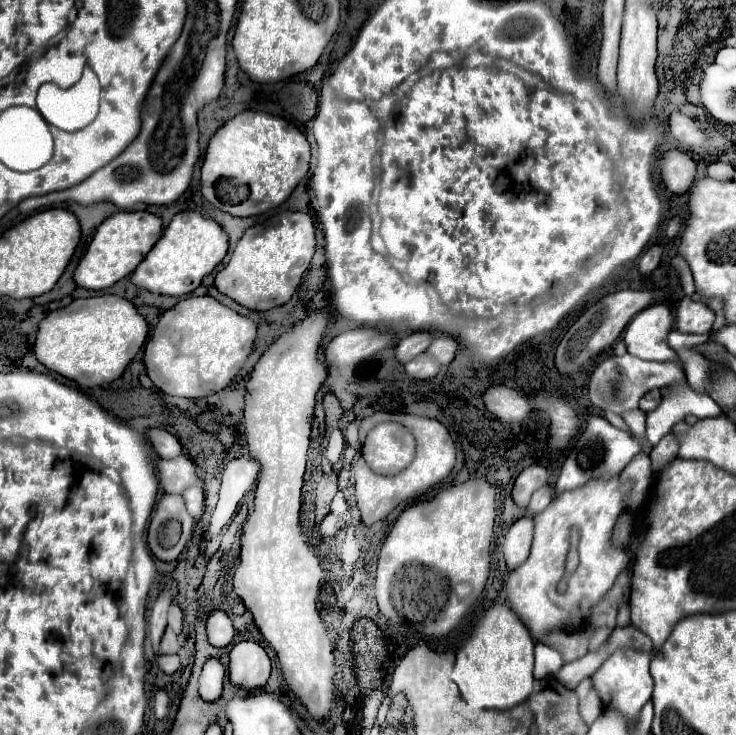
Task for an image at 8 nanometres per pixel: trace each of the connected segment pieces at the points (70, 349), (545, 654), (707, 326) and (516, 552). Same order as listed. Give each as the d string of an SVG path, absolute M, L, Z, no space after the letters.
M119 295L75 299L71 305L51 311L41 323L35 339L35 357L47 369L77 381L83 387L97 387L121 377L129 361L143 347L147 323L131 301Z
M541 643L535 645L535 677L537 679L555 675L559 671L559 665L563 665L563 661L555 649Z
M683 297L677 313L675 313L675 327L681 333L709 333L715 321L715 313L701 301L693 301L691 297Z
M521 517L509 527L505 541L503 541L503 555L505 555L509 569L519 567L529 557L531 539L533 539L533 519L531 517Z

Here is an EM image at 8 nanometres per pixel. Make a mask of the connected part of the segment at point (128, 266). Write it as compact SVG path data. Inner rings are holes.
M119 211L111 217L107 217L95 231L93 241L87 247L87 253L79 261L75 269L75 283L85 289L107 289L113 283L121 281L129 273L135 271L135 267L141 263L141 259L149 253L149 249L157 243L161 233L161 219L149 211Z

